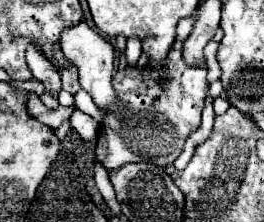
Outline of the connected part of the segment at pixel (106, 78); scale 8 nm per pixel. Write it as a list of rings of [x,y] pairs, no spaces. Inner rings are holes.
[[[85,21],[65,29],[61,33],[59,43],[61,43],[61,51],[67,57],[67,61],[71,61],[79,69],[79,83],[81,83],[81,87],[91,93],[91,97],[93,97],[93,101],[97,103],[99,109],[111,111],[113,103],[119,101],[117,95],[115,95],[115,89],[113,89],[115,47],[109,41],[105,41],[97,31],[93,31]]]

